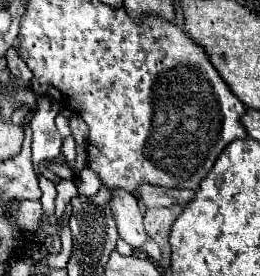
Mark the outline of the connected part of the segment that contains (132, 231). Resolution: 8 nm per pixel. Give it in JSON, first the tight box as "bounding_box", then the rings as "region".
{"bounding_box":[109,189,149,247],"region":[[[111,189],[109,207],[119,231],[119,237],[125,239],[131,247],[141,247],[149,237],[143,229],[143,211],[139,201],[125,189]]]}

